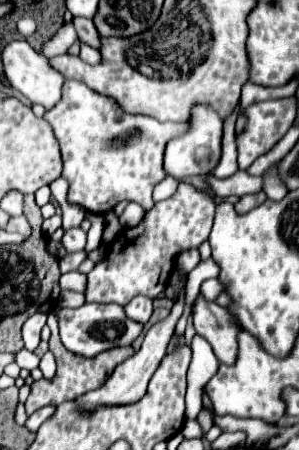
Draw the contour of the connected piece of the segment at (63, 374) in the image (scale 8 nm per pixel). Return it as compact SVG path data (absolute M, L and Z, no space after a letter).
M50 311L48 313L48 325L52 329L52 337L50 337L50 351L54 353L56 357L56 363L58 363L58 371L52 379L40 379L40 381L34 381L30 385L30 395L26 399L26 413L32 415L36 409L44 407L44 405L60 405L64 401L70 401L70 399L78 399L80 395L92 391L92 389L98 389L106 383L106 377L110 377L110 373L114 373L114 369L126 361L126 357L132 357L134 355L134 349L132 347L118 347L118 349L110 349L110 351L104 351L104 353L98 353L96 357L82 357L82 355L76 355L76 353L70 353L60 337L58 337L58 315L56 311Z

